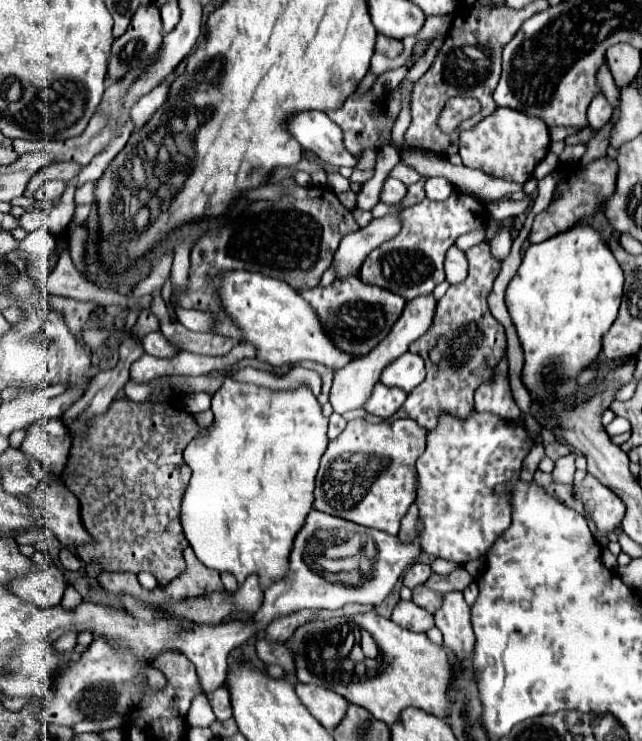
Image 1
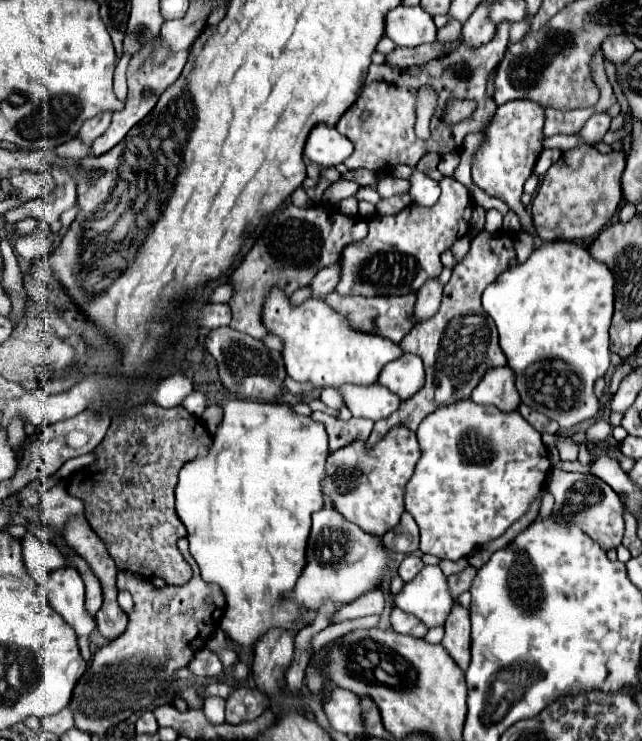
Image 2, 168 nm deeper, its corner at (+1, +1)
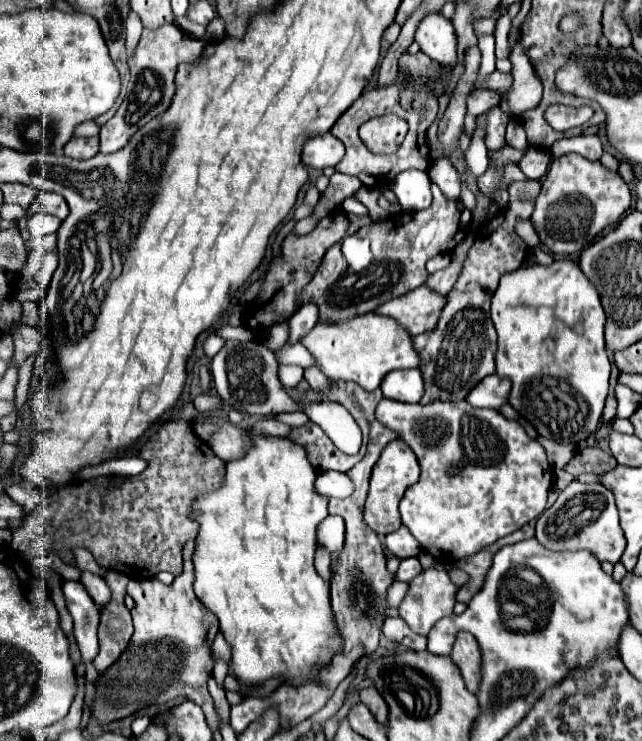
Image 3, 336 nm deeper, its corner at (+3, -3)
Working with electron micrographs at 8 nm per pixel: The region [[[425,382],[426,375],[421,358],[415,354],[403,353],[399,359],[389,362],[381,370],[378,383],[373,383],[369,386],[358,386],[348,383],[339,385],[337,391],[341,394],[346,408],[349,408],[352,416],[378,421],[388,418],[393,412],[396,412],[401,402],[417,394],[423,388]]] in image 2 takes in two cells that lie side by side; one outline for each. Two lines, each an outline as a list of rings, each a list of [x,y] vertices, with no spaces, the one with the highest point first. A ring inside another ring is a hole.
[[[403,353],[399,359],[389,362],[378,377],[378,384],[397,394],[402,401],[417,394],[425,382],[423,361],[410,353]]]
[[[378,383],[369,386],[358,386],[355,384],[344,384],[337,387],[354,417],[367,418],[378,421],[388,418],[396,412],[401,405],[401,398]]]

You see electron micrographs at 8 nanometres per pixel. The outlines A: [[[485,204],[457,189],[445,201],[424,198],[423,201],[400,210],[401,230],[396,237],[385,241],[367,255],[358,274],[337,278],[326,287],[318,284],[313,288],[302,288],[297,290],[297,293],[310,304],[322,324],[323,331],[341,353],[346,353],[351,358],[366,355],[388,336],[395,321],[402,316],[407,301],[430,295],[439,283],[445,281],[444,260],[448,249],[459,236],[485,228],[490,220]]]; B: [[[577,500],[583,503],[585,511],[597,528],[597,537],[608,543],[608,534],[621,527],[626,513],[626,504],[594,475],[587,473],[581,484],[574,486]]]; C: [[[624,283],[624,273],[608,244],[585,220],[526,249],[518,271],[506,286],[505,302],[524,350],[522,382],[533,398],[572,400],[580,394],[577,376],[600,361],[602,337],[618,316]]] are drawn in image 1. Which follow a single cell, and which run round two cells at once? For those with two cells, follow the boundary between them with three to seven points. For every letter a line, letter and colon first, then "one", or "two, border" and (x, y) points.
A: two, border (358, 274), (366, 283), (378, 284), (387, 288), (395, 292), (406, 302)
B: one
C: one

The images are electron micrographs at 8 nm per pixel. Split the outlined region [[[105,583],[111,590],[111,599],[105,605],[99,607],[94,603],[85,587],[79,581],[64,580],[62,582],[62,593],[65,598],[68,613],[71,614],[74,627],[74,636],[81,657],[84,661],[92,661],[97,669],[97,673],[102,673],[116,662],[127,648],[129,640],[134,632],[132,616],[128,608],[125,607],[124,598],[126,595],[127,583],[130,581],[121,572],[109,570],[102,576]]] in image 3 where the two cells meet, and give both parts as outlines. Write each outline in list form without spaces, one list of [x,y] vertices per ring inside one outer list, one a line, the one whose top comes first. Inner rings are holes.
[[[109,570],[102,576],[111,590],[111,599],[100,607],[100,622],[98,626],[99,651],[92,661],[97,673],[102,673],[116,662],[127,648],[134,632],[132,616],[125,607],[127,583],[130,581],[121,572]]]
[[[64,580],[62,593],[73,620],[74,636],[81,657],[84,661],[93,661],[99,651],[100,607],[89,597],[89,593],[79,581]]]

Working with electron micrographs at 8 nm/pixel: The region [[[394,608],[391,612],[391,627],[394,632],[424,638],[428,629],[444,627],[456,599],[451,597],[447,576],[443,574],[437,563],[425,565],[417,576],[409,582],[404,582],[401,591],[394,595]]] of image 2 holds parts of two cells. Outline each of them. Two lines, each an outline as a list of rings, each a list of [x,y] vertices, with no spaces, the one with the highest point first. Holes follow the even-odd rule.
[[[437,563],[425,565],[413,580],[404,582],[393,600],[396,608],[413,614],[428,629],[443,628],[456,601]]]
[[[394,607],[391,612],[391,627],[394,632],[414,636],[414,638],[424,638],[428,632],[427,626],[418,620],[413,614],[408,614],[400,608]]]

